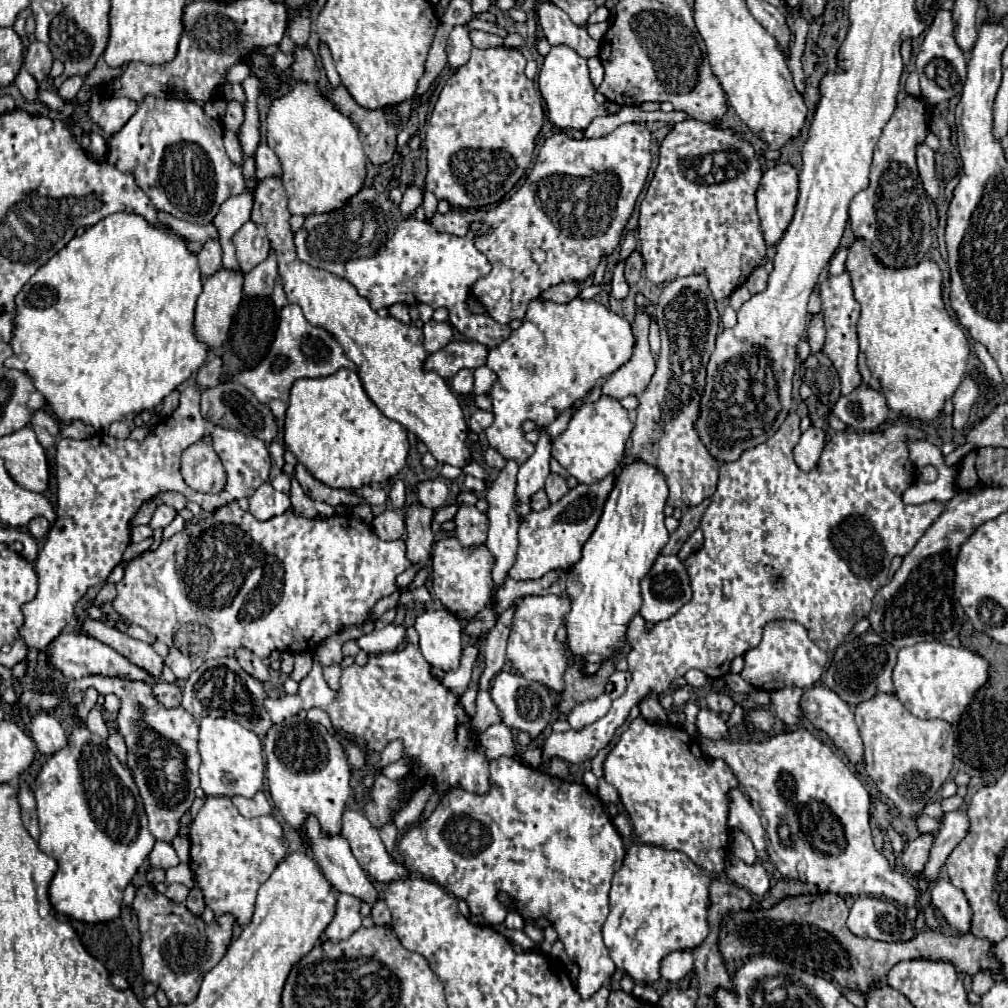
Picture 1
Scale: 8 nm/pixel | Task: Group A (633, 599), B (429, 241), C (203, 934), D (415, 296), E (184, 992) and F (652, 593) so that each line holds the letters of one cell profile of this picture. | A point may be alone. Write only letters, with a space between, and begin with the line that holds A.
A
B D
C E
F

